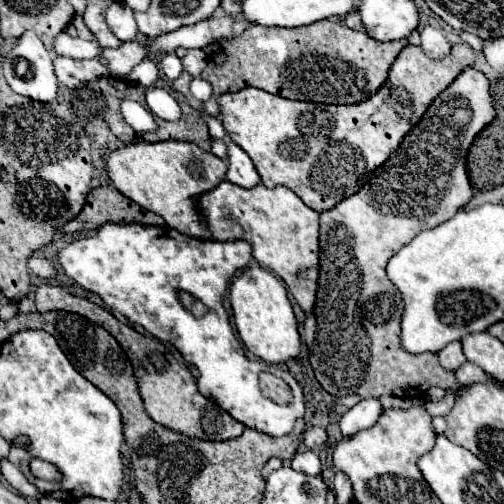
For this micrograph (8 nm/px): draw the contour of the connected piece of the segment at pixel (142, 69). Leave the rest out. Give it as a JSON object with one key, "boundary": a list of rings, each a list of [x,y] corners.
{"boundary":[[[148,56],[128,74],[128,80],[132,84],[138,84],[138,86],[154,86],[154,82],[160,78],[160,70],[156,66],[154,60],[150,60]]]}

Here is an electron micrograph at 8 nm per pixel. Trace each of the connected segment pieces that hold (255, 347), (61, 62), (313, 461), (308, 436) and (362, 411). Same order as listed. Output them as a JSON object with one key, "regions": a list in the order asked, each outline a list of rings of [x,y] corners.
{"regions":[[[[246,268],[240,272],[230,288],[230,304],[234,310],[234,324],[244,346],[268,364],[284,364],[300,354],[298,322],[292,312],[284,284],[264,268]]],[[[56,56],[54,70],[58,82],[62,82],[68,88],[80,88],[92,80],[108,76],[106,66],[100,60],[74,60],[74,58]]],[[[306,450],[306,452],[298,452],[294,458],[292,458],[292,468],[298,470],[298,472],[304,472],[304,474],[310,474],[310,476],[316,476],[316,474],[321,474],[322,464],[320,458]]],[[[318,426],[306,428],[306,432],[304,432],[304,444],[306,444],[306,448],[320,450],[326,442],[328,442],[328,434],[326,434],[324,428],[318,428]]],[[[368,398],[368,400],[360,400],[354,408],[350,408],[338,422],[340,426],[340,434],[342,438],[352,438],[354,434],[358,434],[360,430],[372,428],[378,418],[382,414],[382,406],[376,398]]]]}

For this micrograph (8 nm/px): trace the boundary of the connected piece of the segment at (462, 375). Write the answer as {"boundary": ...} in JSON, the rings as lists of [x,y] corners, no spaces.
{"boundary":[[[466,362],[464,366],[460,366],[456,370],[456,376],[458,376],[458,384],[472,384],[472,382],[486,382],[486,374],[482,372],[482,368],[478,368],[476,364],[472,362]]]}

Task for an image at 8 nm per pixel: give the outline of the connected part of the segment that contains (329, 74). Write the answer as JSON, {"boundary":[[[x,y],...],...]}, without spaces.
{"boundary":[[[326,18],[302,28],[258,28],[250,26],[242,36],[226,40],[220,52],[212,54],[200,78],[214,86],[208,102],[200,102],[190,94],[192,76],[182,72],[172,88],[186,96],[194,110],[208,116],[218,116],[220,108],[216,98],[226,92],[238,92],[254,86],[270,94],[290,100],[306,100],[320,104],[356,104],[372,94],[386,82],[388,70],[408,40],[378,42],[366,32],[354,32],[338,18]]]}

